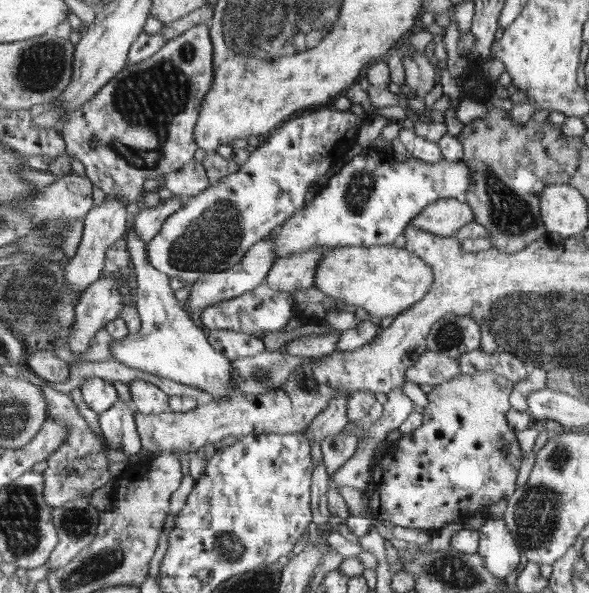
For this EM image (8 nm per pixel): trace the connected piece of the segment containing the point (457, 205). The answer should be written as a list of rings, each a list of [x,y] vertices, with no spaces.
[[[443,198],[423,209],[410,226],[445,237],[456,236],[465,225],[475,221],[475,210],[464,199]]]

